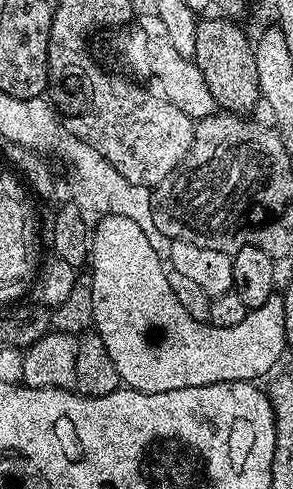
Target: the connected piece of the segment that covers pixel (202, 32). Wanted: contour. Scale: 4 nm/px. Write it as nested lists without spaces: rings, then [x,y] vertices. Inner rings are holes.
[[[213,16],[199,20],[197,26],[197,50],[194,62],[205,78],[205,86],[209,86],[209,94],[213,94],[216,105],[227,114],[251,114],[255,103],[259,104],[257,78],[257,61],[254,57],[255,44],[252,37],[247,37],[245,29],[234,19]]]

